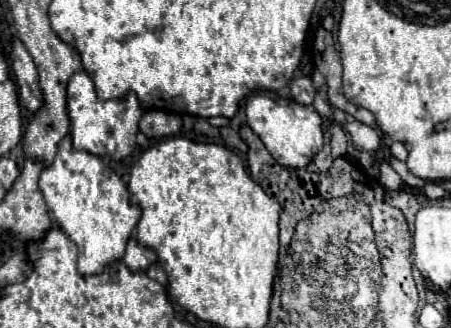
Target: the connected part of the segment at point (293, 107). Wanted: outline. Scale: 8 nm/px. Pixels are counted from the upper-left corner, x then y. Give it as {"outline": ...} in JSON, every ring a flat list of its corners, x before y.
{"outline":[[265,95,251,97,245,105,246,124,265,143,273,159,283,167,303,169,313,155,323,147,323,121,313,105,299,105,295,101,271,99]]}

